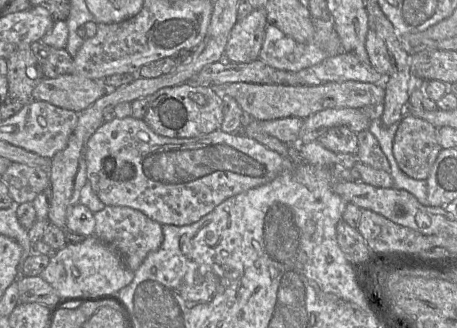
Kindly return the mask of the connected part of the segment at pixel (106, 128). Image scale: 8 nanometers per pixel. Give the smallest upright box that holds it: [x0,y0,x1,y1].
[86,116,294,226]

